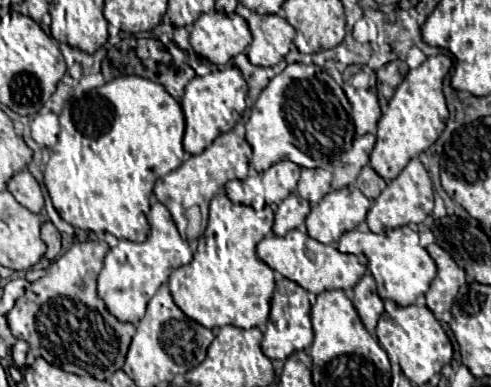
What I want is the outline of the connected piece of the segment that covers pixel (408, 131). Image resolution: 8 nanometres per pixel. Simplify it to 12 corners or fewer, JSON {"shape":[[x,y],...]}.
{"shape":[[452,60],[410,70],[378,120],[370,166],[386,180],[444,132]]}

